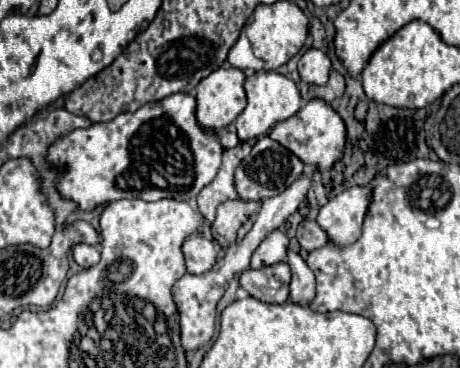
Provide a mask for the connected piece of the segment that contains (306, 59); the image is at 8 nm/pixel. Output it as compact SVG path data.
M309 48L301 56L297 68L299 68L299 74L301 74L303 82L325 84L327 76L329 76L329 70L331 70L331 60L329 60L329 56L325 52Z

